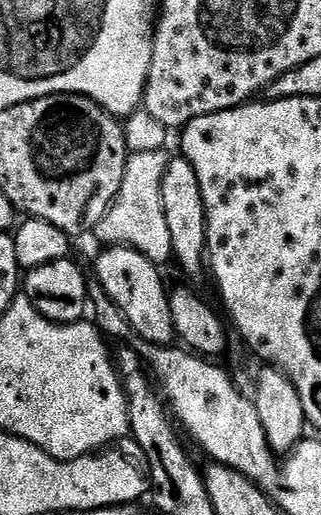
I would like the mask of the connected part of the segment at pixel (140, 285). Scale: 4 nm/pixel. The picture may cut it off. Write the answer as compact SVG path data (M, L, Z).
M104 247L101 252L96 259L95 282L121 311L138 337L158 346L169 346L176 339L176 330L170 317L170 291L164 288L161 268L129 247Z

